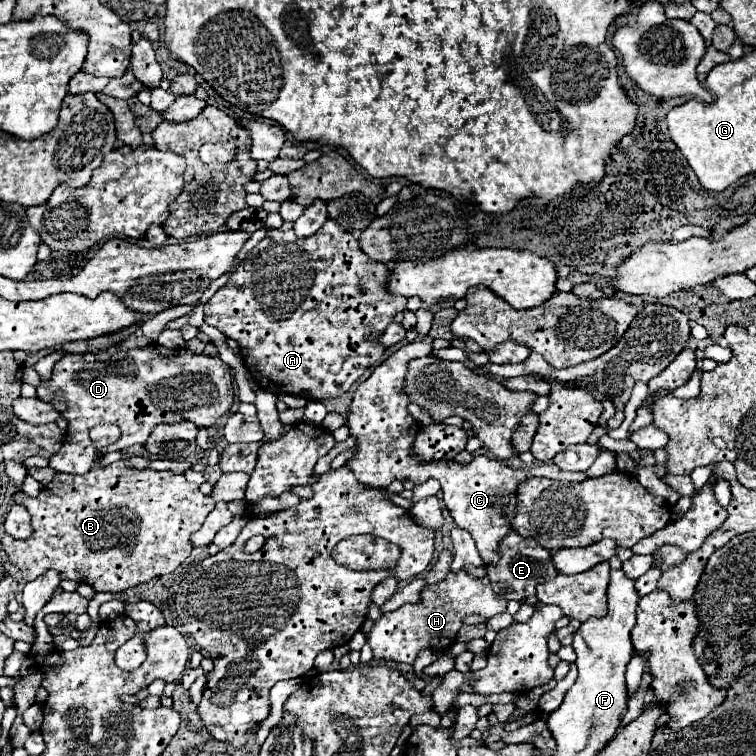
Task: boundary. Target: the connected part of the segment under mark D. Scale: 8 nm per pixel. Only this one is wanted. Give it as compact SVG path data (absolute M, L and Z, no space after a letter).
M160 344L120 350L108 362L86 362L84 356L80 354L64 354L54 364L52 378L40 384L36 392L38 400L52 404L68 420L66 440L64 446L58 450L58 454L52 456L52 468L56 472L70 472L70 474L86 474L90 470L92 460L96 458L96 448L92 446L88 432L98 424L110 422L122 430L122 436L106 448L106 452L114 452L114 450L126 450L134 444L144 444L152 428L158 424L180 424L182 420L188 420L198 428L214 426L224 414L230 412L230 406L234 402L230 366L224 364L218 356L212 358L204 354L192 354L186 348L170 350Z

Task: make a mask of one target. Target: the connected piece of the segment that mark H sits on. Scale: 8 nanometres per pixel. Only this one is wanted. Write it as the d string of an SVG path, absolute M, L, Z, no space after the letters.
M460 568L458 572L450 570L438 584L424 586L420 602L404 604L398 610L386 612L380 620L376 620L372 632L368 634L368 644L374 652L374 658L392 658L394 662L414 664L424 648L432 652L448 650L454 644L466 616L480 614L488 620L500 612L506 612L506 600L492 590L492 584L486 576L474 578L464 568Z

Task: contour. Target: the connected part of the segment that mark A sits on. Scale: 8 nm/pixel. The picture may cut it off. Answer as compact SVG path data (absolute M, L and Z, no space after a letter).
M332 218L308 238L298 238L294 230L268 230L234 270L228 284L218 288L204 304L204 316L206 324L216 326L226 338L242 346L244 364L260 388L298 396L308 392L310 400L338 398L350 390L368 366L382 360L386 348L372 336L380 336L394 316L406 308L404 296L388 292L390 276L388 266L370 260L360 250L358 240Z

